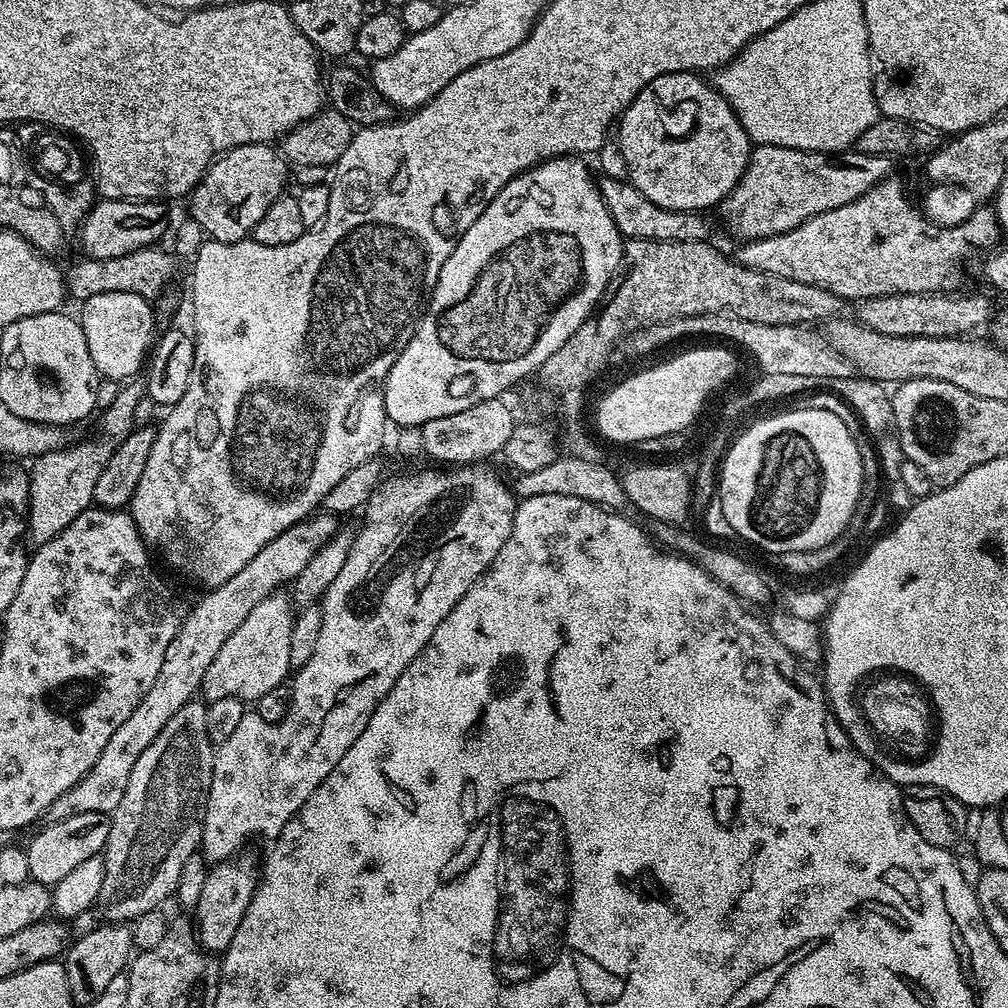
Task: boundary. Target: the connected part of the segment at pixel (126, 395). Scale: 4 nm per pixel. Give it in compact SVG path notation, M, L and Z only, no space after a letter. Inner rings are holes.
M120 386L117 397L110 406L106 406L99 413L100 432L104 437L100 444L72 444L65 443L63 448L55 448L46 454L35 457L31 461L28 478L28 522L26 525L26 540L29 545L39 546L50 542L78 514L82 514L94 504L94 486L98 482L98 474L102 474L102 466L114 454L114 450L132 433L134 427L134 410L138 402L146 395L145 389Z

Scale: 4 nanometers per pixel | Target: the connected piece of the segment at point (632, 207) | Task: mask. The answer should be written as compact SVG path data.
M601 175L598 187L606 202L606 210L610 210L610 218L614 218L620 235L629 240L690 242L691 240L708 240L711 237L712 224L707 220L704 212L683 212L658 206L650 202L650 198L646 198L646 194L642 194L642 190L638 190L628 180Z

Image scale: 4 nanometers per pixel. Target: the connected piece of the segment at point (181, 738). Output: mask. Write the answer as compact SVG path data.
M199 699L191 700L166 726L162 726L162 734L142 750L138 757L138 762L134 762L134 770L130 770L130 782L126 782L126 794L122 794L122 802L118 802L116 811L110 816L110 834L108 835L108 845L104 847L102 859L104 861L104 877L102 878L102 888L98 897L107 919L112 922L131 922L138 919L142 914L151 912L161 907L160 903L171 894L176 888L176 883L180 880L180 875L184 872L184 867L188 864L188 859L192 856L192 851L197 851L204 825L204 811L206 810L206 798L210 790L210 778L212 777L212 754L214 745L206 730L206 707Z

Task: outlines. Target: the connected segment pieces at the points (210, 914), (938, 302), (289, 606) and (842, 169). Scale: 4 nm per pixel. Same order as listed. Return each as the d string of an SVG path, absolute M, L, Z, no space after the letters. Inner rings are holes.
M237 854L230 860L215 863L208 872L208 877L200 884L200 893L196 896L196 920L194 931L200 941L200 947L206 952L223 954L234 942L242 918L246 915L246 906L254 898L258 883L258 860L252 856Z
M927 292L926 294L894 294L893 296L879 296L878 298L866 298L865 300L855 301L854 308L856 308L856 313L854 313L854 319L858 324L865 324L870 330L878 330L878 334L894 334L895 336L925 336L926 338L942 338L943 336L958 336L961 338L967 337L975 328L980 328L989 323L994 316L994 307L984 296L979 296L978 293L972 292L969 296L956 296L960 294L953 294L952 292Z
M277 590L262 598L262 602L250 610L246 622L242 622L242 626L238 626L238 630L234 630L226 642L222 642L214 662L206 666L206 678L202 678L200 687L203 699L211 702L233 696L245 702L254 702L262 698L262 694L285 683L293 671L290 666L293 619L294 605L287 591Z
M758 144L752 149L752 156L748 159L742 178L736 183L734 190L730 190L728 197L720 201L718 212L724 215L725 226L728 227L730 235L737 236L737 241L770 238L774 234L794 230L794 226L806 222L806 218L814 218L814 214L822 214L826 210L846 206L846 202L854 202L854 198L862 198L862 194L893 175L892 164L893 161L889 157L867 156L855 150L829 154Z

